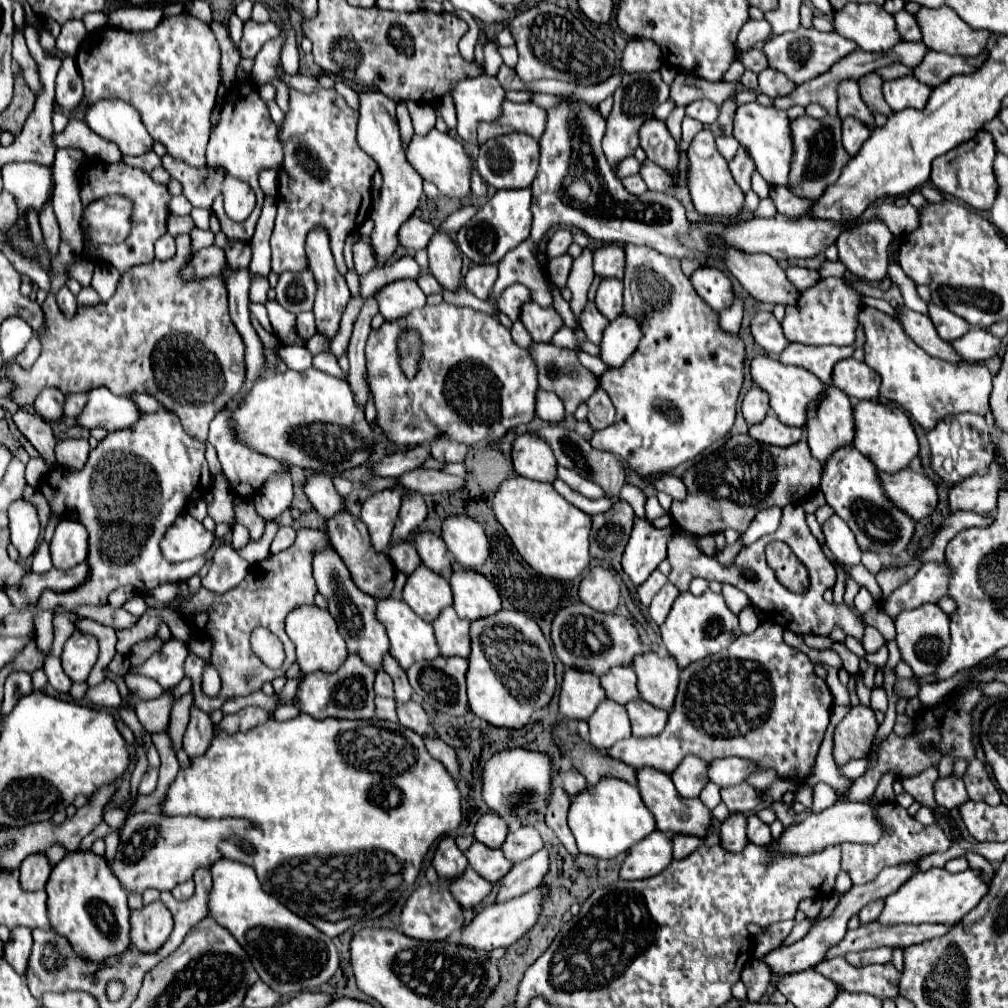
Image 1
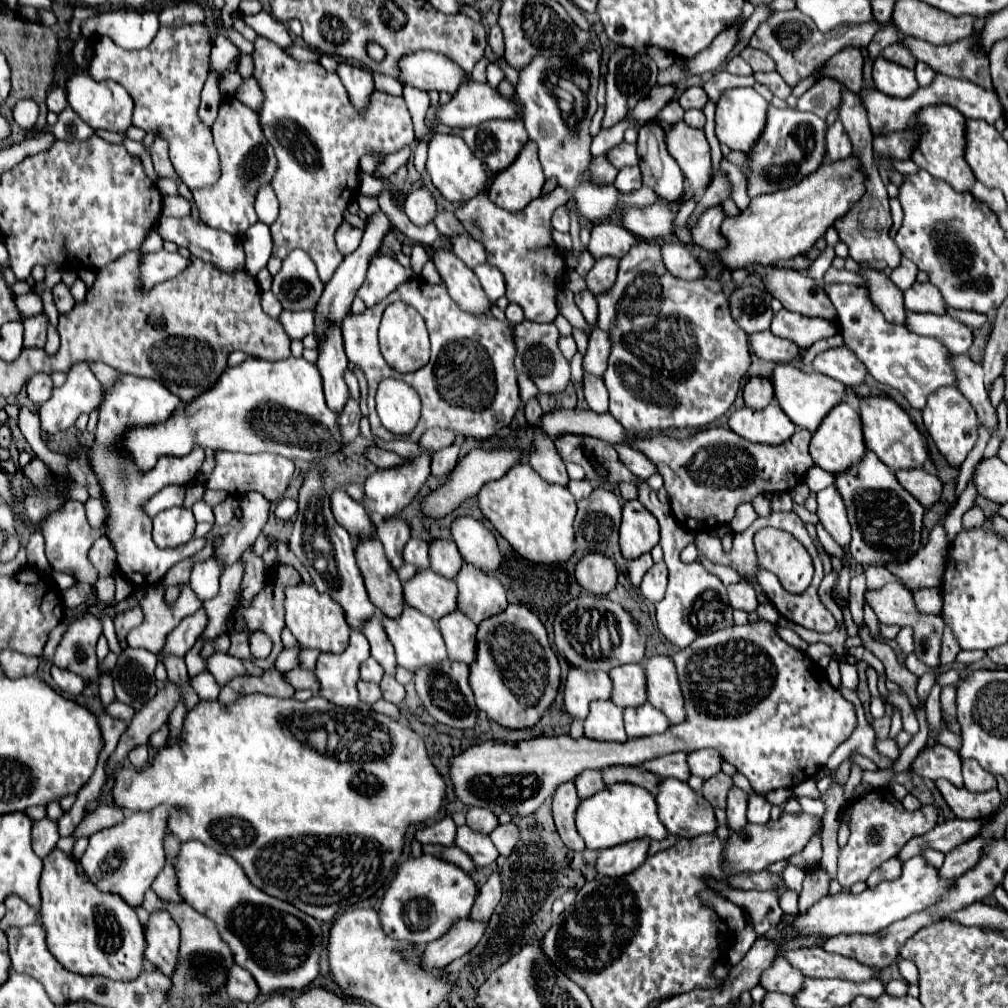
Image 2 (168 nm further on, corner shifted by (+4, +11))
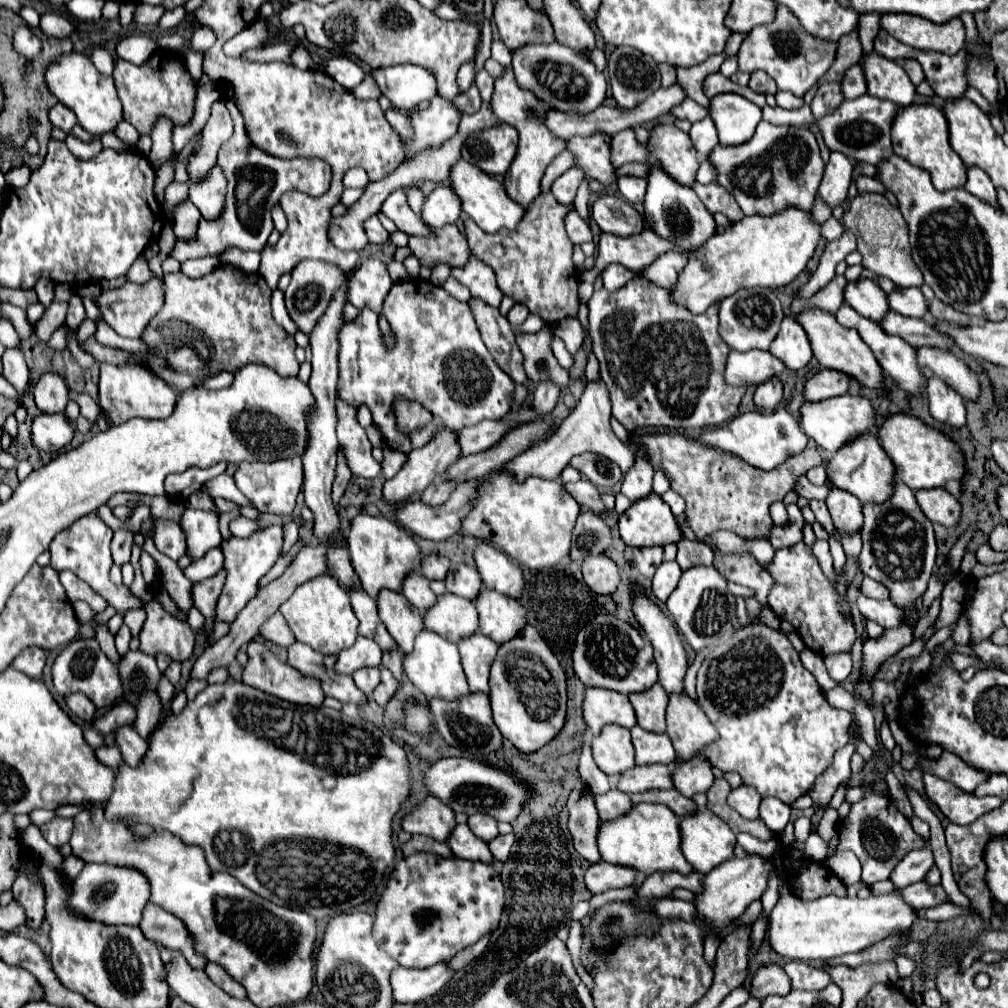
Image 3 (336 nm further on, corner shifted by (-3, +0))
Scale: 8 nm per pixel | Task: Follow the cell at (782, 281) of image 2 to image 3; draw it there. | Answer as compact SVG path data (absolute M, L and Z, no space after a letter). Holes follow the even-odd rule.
M807 308L803 310L797 318L795 318L803 330L807 332L809 336L809 342L811 342L811 348L813 348L813 354L815 358L819 360L819 364L825 368L835 368L835 370L843 370L845 374L849 374L851 378L859 380L861 384L865 384L867 388L883 388L883 370L879 368L875 356L869 352L869 348L863 344L863 340L859 338L859 334L855 332L855 328L845 328L845 326L839 326L835 316L827 310L821 310L821 308Z

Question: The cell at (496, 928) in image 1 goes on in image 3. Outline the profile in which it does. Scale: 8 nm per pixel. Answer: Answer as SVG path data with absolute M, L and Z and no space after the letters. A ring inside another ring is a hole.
M439 962L423 970L397 968L395 972L391 972L393 996L399 1004L421 1002L433 996L439 988L443 988L451 980L451 976L453 976L453 970L449 962Z

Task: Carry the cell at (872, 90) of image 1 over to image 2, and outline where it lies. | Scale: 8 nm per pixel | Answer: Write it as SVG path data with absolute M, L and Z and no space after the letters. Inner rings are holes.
M848 47L830 57L824 65L822 71L824 77L832 77L840 83L844 83L852 93L858 93L862 87L862 65L864 57L858 47Z

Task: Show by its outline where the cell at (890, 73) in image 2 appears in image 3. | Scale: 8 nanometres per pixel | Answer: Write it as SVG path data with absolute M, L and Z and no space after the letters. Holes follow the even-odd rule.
M871 52L861 60L865 76L867 76L867 90L871 96L881 100L891 100L895 104L909 106L915 100L915 86L911 84L907 72L899 68L895 62Z

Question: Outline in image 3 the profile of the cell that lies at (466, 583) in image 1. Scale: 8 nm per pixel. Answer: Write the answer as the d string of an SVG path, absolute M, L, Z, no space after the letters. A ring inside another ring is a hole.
M485 588L479 596L475 596L473 604L479 612L479 632L493 638L497 644L511 640L511 636L515 636L515 632L519 632L519 628L527 622L523 606L511 596Z

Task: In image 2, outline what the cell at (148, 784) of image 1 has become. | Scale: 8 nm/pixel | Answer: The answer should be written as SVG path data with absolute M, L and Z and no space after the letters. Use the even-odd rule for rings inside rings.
M136 745L132 751L130 751L130 755L128 755L128 759L130 759L130 763L134 765L134 767L144 767L144 765L148 765L148 745Z

